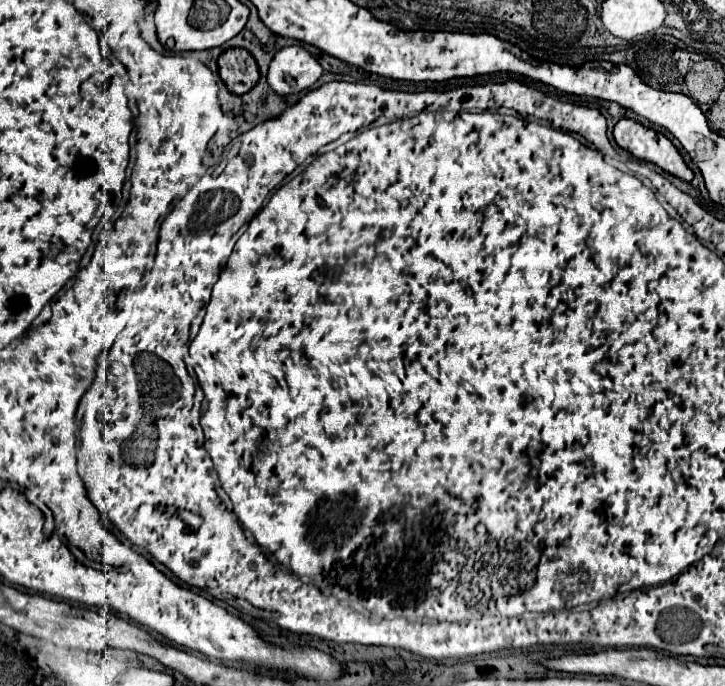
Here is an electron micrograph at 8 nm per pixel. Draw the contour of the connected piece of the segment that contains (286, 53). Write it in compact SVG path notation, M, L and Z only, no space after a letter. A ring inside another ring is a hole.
M285 46L273 56L267 82L277 94L287 96L293 92L309 90L321 74L323 68L311 52L301 46Z

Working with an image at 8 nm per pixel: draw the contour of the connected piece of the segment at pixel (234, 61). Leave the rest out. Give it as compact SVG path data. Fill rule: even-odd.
M229 48L219 56L219 76L229 92L245 94L257 84L259 68L245 48Z

